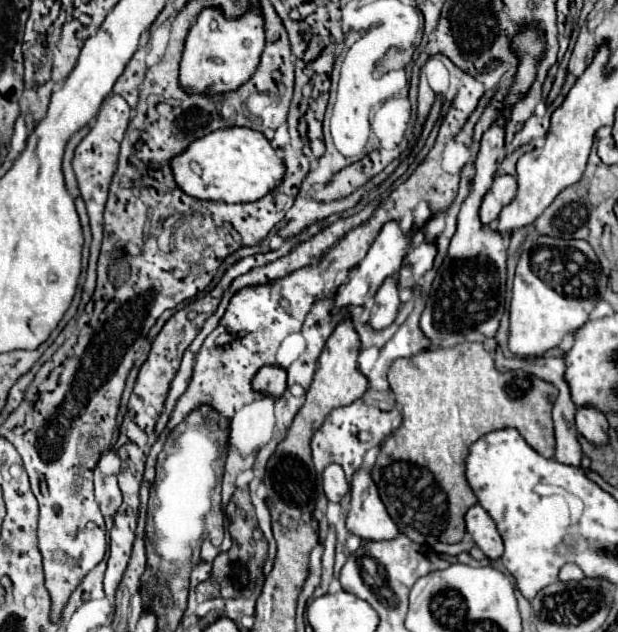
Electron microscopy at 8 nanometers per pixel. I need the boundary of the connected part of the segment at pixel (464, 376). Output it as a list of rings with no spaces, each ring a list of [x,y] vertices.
[[[461,343],[449,349],[431,353],[423,351],[409,359],[397,359],[389,369],[387,379],[395,393],[397,405],[401,405],[403,427],[381,449],[373,467],[373,481],[399,531],[421,545],[433,547],[435,543],[459,543],[463,539],[463,517],[467,509],[477,503],[477,497],[465,479],[465,457],[469,447],[481,435],[513,427],[539,455],[553,457],[555,453],[551,409],[557,389],[535,375],[523,377],[523,371],[499,373],[491,353],[485,351],[483,343]]]

